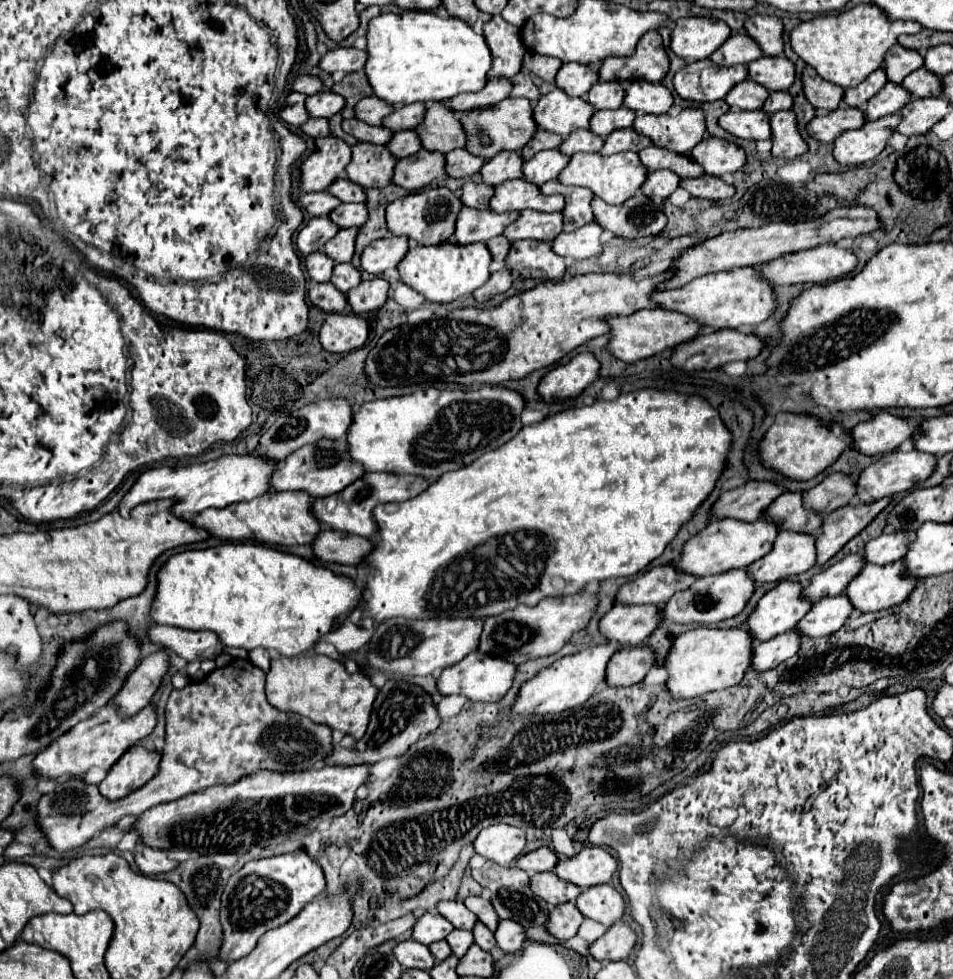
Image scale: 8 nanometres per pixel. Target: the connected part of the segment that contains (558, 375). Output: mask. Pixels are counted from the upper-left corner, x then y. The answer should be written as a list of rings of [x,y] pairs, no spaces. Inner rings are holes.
[[[578,353],[566,365],[558,365],[550,369],[540,385],[538,393],[544,401],[564,401],[578,397],[600,371],[600,363],[592,353]]]

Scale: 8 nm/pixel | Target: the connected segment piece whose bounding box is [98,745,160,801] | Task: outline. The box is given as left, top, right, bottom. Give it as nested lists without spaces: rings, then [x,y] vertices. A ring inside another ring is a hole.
[[[134,745],[116,761],[116,765],[110,769],[98,789],[108,801],[122,799],[148,783],[156,775],[158,763],[160,753],[150,753],[144,747]]]

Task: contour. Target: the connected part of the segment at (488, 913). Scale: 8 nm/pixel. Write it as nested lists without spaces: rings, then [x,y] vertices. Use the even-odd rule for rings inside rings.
[[[468,897],[464,899],[464,905],[478,917],[478,921],[482,921],[490,931],[496,931],[498,927],[498,915],[492,907],[492,903],[488,899],[482,897]]]

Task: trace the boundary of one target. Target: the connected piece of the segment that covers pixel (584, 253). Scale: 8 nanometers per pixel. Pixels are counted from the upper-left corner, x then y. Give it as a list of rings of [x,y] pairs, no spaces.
[[[588,223],[572,233],[560,233],[552,241],[552,251],[562,257],[572,257],[572,259],[588,259],[596,257],[602,251],[600,243],[602,227],[596,223]]]

